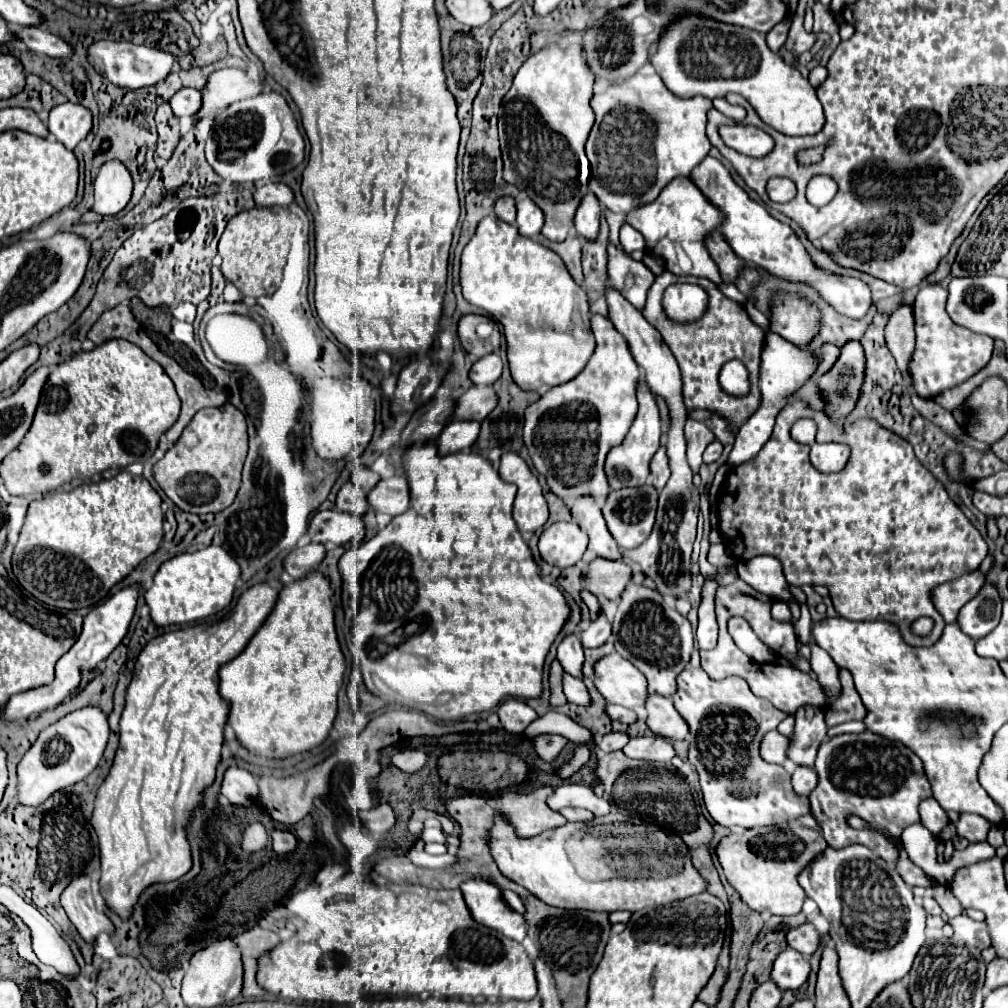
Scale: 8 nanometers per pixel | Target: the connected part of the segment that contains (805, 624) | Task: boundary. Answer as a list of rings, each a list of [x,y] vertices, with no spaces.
[[[798,603],[798,605],[800,605],[801,615],[796,623],[794,623],[795,633],[798,640],[802,644],[810,646],[812,644],[812,641],[810,639],[812,620],[809,612],[809,607],[806,603]]]

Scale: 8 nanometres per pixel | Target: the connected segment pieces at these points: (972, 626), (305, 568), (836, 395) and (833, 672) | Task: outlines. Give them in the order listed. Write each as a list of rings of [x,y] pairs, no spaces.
[[[984,583],[974,599],[970,599],[958,613],[960,629],[974,641],[988,635],[1000,621],[1002,599],[992,583]]]
[[[308,543],[304,547],[296,547],[294,551],[290,551],[282,559],[282,567],[292,579],[302,579],[308,571],[318,567],[318,563],[324,559],[324,553],[326,553],[324,545]]]
[[[846,343],[842,347],[842,355],[832,371],[818,379],[822,393],[826,395],[826,411],[830,411],[832,419],[842,423],[846,415],[852,411],[856,403],[856,395],[860,393],[860,383],[864,379],[864,353],[860,343]]]
[[[816,643],[810,647],[810,651],[812,651],[812,657],[810,657],[812,671],[818,675],[820,685],[824,685],[824,689],[828,691],[828,695],[832,695],[832,701],[834,701],[840,695],[838,667],[832,661],[832,657],[822,647],[818,647]]]

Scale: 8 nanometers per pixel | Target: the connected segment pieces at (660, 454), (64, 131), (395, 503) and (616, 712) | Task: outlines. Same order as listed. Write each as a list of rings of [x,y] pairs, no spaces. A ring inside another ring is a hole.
[[[660,447],[650,463],[650,483],[656,487],[656,491],[660,493],[666,485],[670,477],[670,471],[668,471],[668,457],[666,457],[666,451],[664,447]]]
[[[62,103],[50,111],[48,129],[56,141],[74,149],[92,131],[92,113],[80,103]]]
[[[394,475],[390,479],[382,479],[368,495],[368,503],[374,511],[384,511],[400,515],[410,509],[410,489],[408,479],[404,475]]]
[[[608,705],[608,715],[620,723],[626,723],[626,725],[632,725],[638,721],[638,715],[630,709],[624,709],[624,707],[616,707],[616,705]]]

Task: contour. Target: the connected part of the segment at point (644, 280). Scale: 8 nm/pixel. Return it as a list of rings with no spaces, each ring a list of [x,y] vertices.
[[[608,247],[608,287],[622,293],[638,311],[642,311],[646,301],[646,291],[652,285],[654,275],[640,261],[630,259],[628,253]]]

